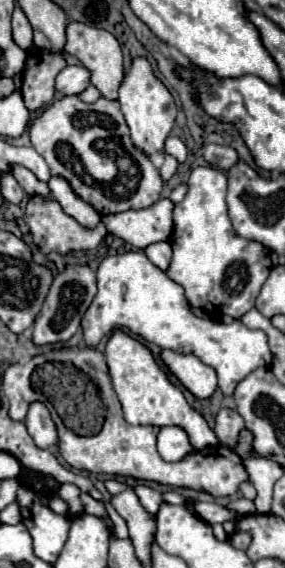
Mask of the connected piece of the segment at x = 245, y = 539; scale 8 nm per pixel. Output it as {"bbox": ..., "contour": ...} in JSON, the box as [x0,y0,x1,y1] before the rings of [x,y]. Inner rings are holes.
{"bbox":[229,530,251,550],"contour":[[[235,530],[229,536],[229,542],[231,542],[231,546],[235,546],[239,550],[247,550],[249,544],[251,544],[251,534],[249,532],[243,532],[243,530]]]}

